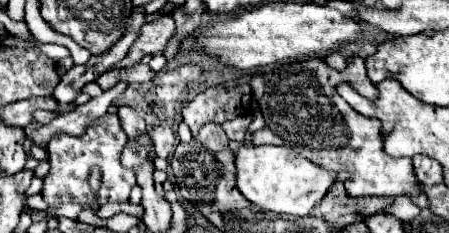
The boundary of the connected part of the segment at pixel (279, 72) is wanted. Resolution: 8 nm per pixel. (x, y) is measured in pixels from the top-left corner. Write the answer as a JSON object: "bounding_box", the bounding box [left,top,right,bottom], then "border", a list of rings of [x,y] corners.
{"bounding_box":[252,56,420,198],"border":[[[354,56],[348,58],[348,66],[342,72],[336,72],[328,68],[318,58],[308,58],[304,62],[290,62],[282,64],[276,70],[272,70],[270,80],[266,84],[266,92],[260,98],[260,112],[266,118],[266,128],[252,134],[252,144],[274,144],[274,146],[286,146],[294,152],[302,154],[314,164],[322,164],[324,168],[332,168],[336,172],[346,170],[350,176],[346,180],[346,192],[352,198],[366,198],[366,196],[416,196],[420,192],[420,184],[412,172],[412,160],[410,158],[392,158],[386,156],[382,150],[382,138],[380,138],[380,122],[376,118],[366,118],[358,112],[354,112],[342,96],[336,94],[336,86],[342,82],[350,82],[362,96],[376,98],[378,90],[368,80],[364,60]]]}

